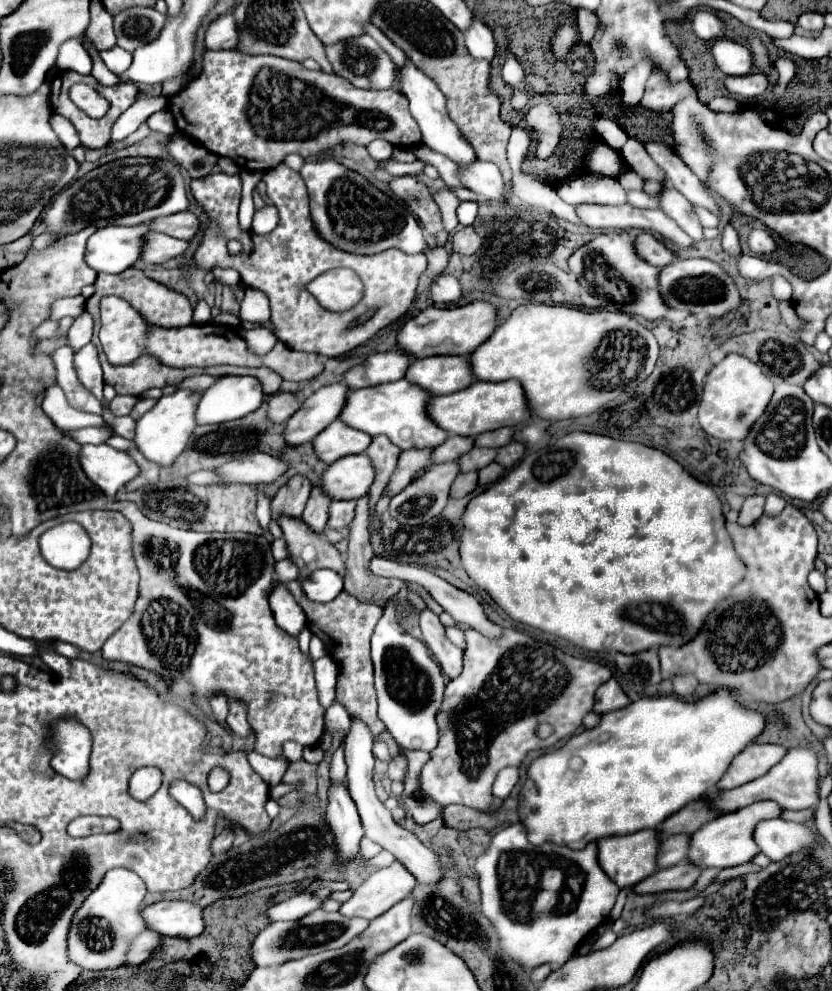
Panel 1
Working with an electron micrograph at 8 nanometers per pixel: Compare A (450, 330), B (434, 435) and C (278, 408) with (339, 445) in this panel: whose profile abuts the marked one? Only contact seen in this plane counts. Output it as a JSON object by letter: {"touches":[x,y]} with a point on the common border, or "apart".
{"A":"apart","B":{"touches":[355,428]},"C":"apart"}

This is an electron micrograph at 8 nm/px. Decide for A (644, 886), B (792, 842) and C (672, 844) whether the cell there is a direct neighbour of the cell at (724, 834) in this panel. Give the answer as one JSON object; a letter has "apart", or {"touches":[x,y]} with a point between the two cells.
{"A":{"touches":[694,864]},"B":{"touches":[755,827]},"C":{"touches":[687,848]}}

